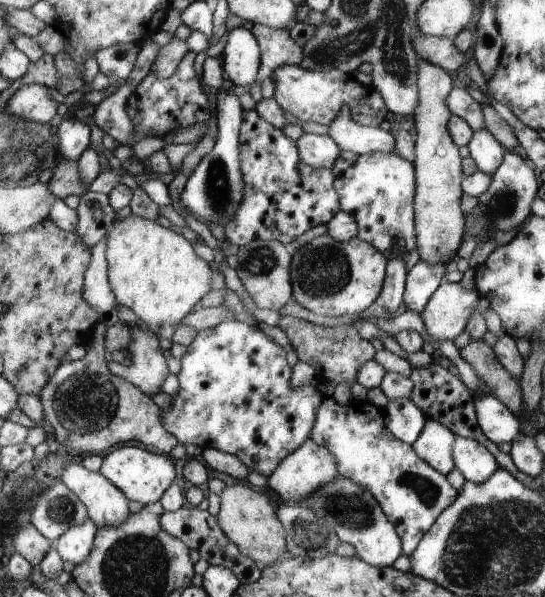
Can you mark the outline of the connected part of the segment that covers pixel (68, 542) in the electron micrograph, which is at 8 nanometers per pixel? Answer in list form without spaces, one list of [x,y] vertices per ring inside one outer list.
[[[91,519],[68,528],[55,541],[61,558],[72,562],[75,566],[87,561],[94,549],[98,530],[98,526]]]

